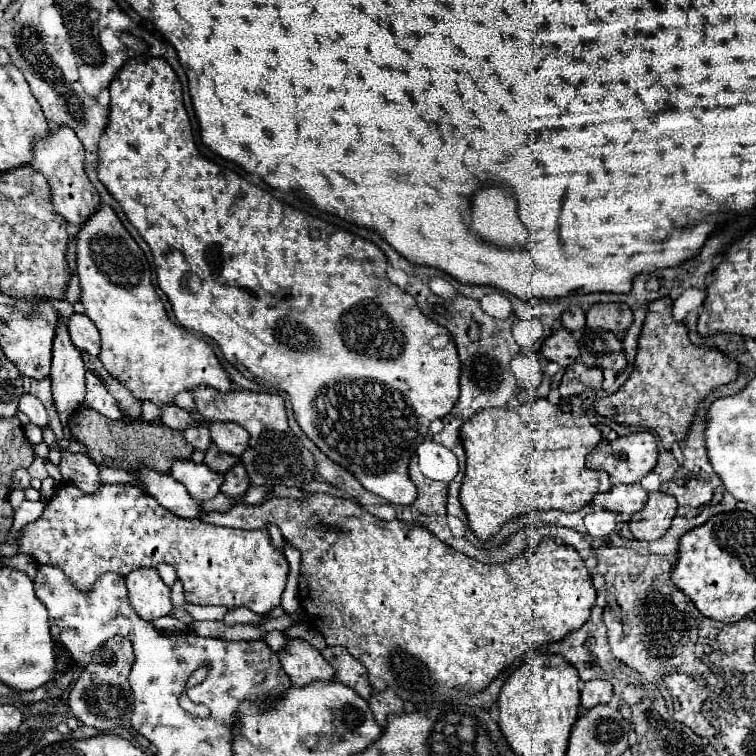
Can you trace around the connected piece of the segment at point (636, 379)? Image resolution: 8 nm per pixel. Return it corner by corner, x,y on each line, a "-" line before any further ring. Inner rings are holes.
668,297
650,305
634,365
638,367
634,367
624,387
610,397
598,399
594,407
602,417
610,417
624,427
644,425
654,431
666,451
672,451
674,443
684,443
698,405
706,399
706,395
720,385
736,381
740,373
738,363
724,353
708,347
696,347
688,341
686,325
672,319
672,301
668,301

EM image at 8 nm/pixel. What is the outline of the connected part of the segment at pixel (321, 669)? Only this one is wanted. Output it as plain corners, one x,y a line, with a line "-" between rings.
288,641
288,647
278,655
282,669
296,687
306,687
312,681
334,681
330,663
304,641

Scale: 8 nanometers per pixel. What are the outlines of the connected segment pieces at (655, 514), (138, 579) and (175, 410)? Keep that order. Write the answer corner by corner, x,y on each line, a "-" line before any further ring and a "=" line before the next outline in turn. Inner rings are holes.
652,491
646,507
640,513
634,513
632,521
628,523
634,539
656,541
664,537
676,515
676,509
678,505
672,495
662,491
=
136,569
126,577
130,603
134,605
134,611
146,619
154,621
160,617
170,615
172,611
172,599
170,599
170,587
162,581
156,569
=
176,404
164,405
161,411
163,423
181,432
196,422
188,412
180,409

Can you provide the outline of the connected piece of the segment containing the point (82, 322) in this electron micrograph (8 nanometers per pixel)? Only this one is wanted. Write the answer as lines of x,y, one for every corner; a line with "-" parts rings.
74,313
68,319
68,333
70,333
70,341
80,351
86,351
88,355
94,355
94,357
100,353
100,331
86,315

